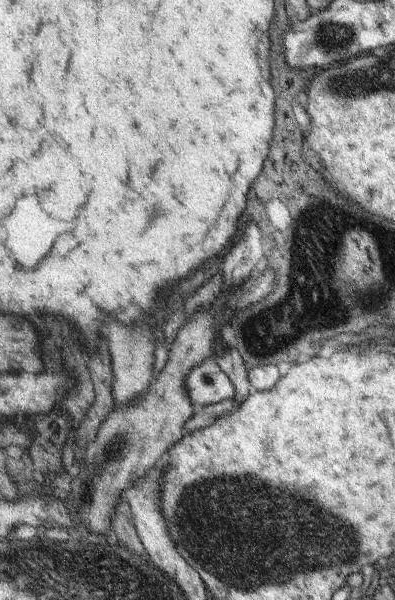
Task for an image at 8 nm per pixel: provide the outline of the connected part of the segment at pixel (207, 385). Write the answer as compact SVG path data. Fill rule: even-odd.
M205 359L185 380L189 400L196 409L234 395L233 381L218 367L215 359Z

